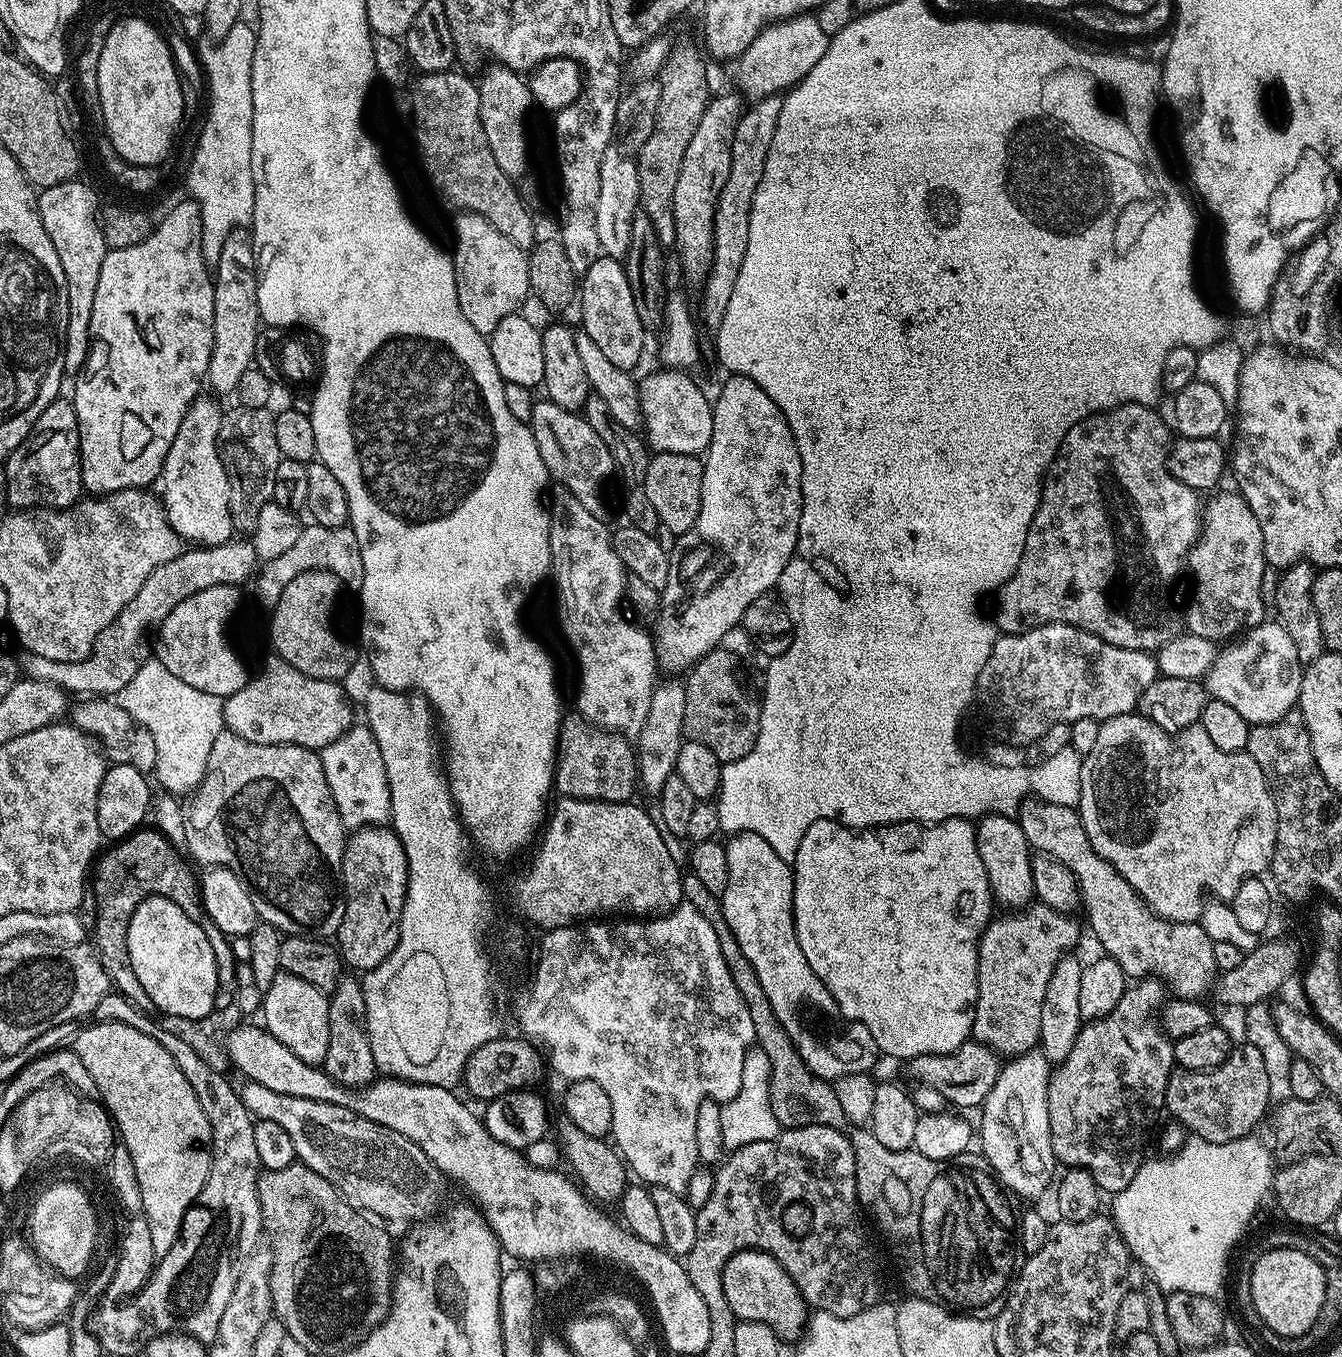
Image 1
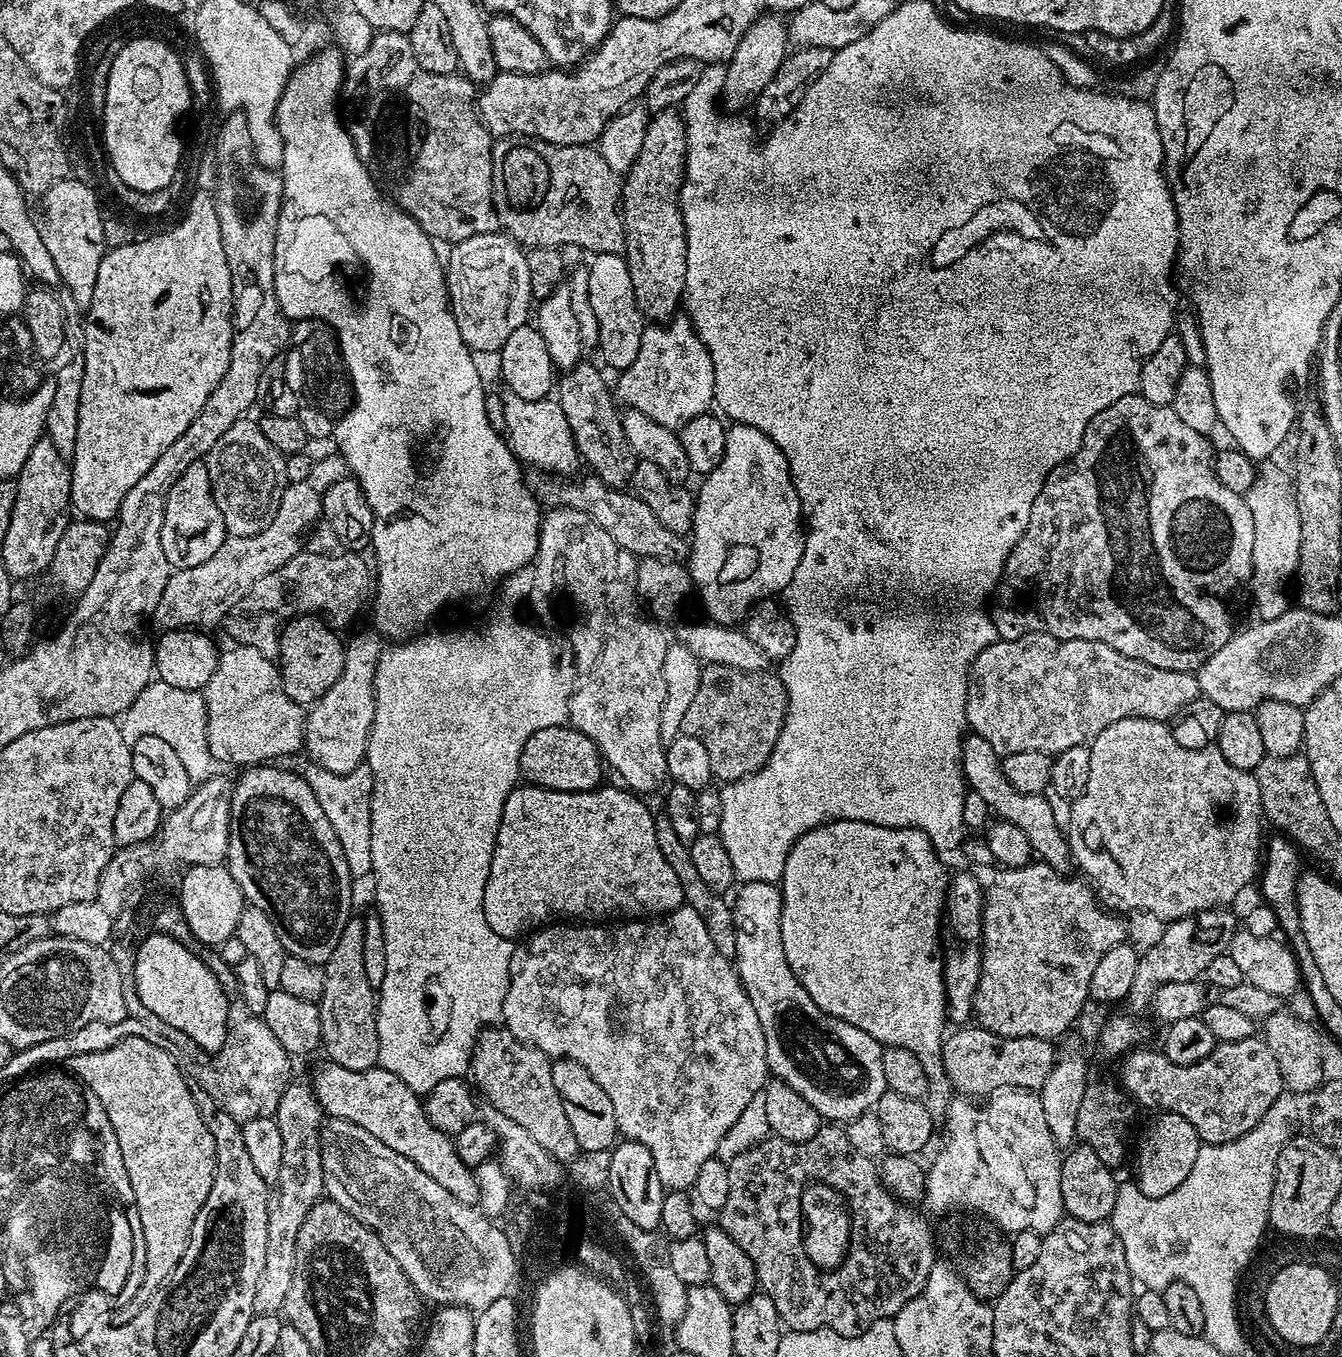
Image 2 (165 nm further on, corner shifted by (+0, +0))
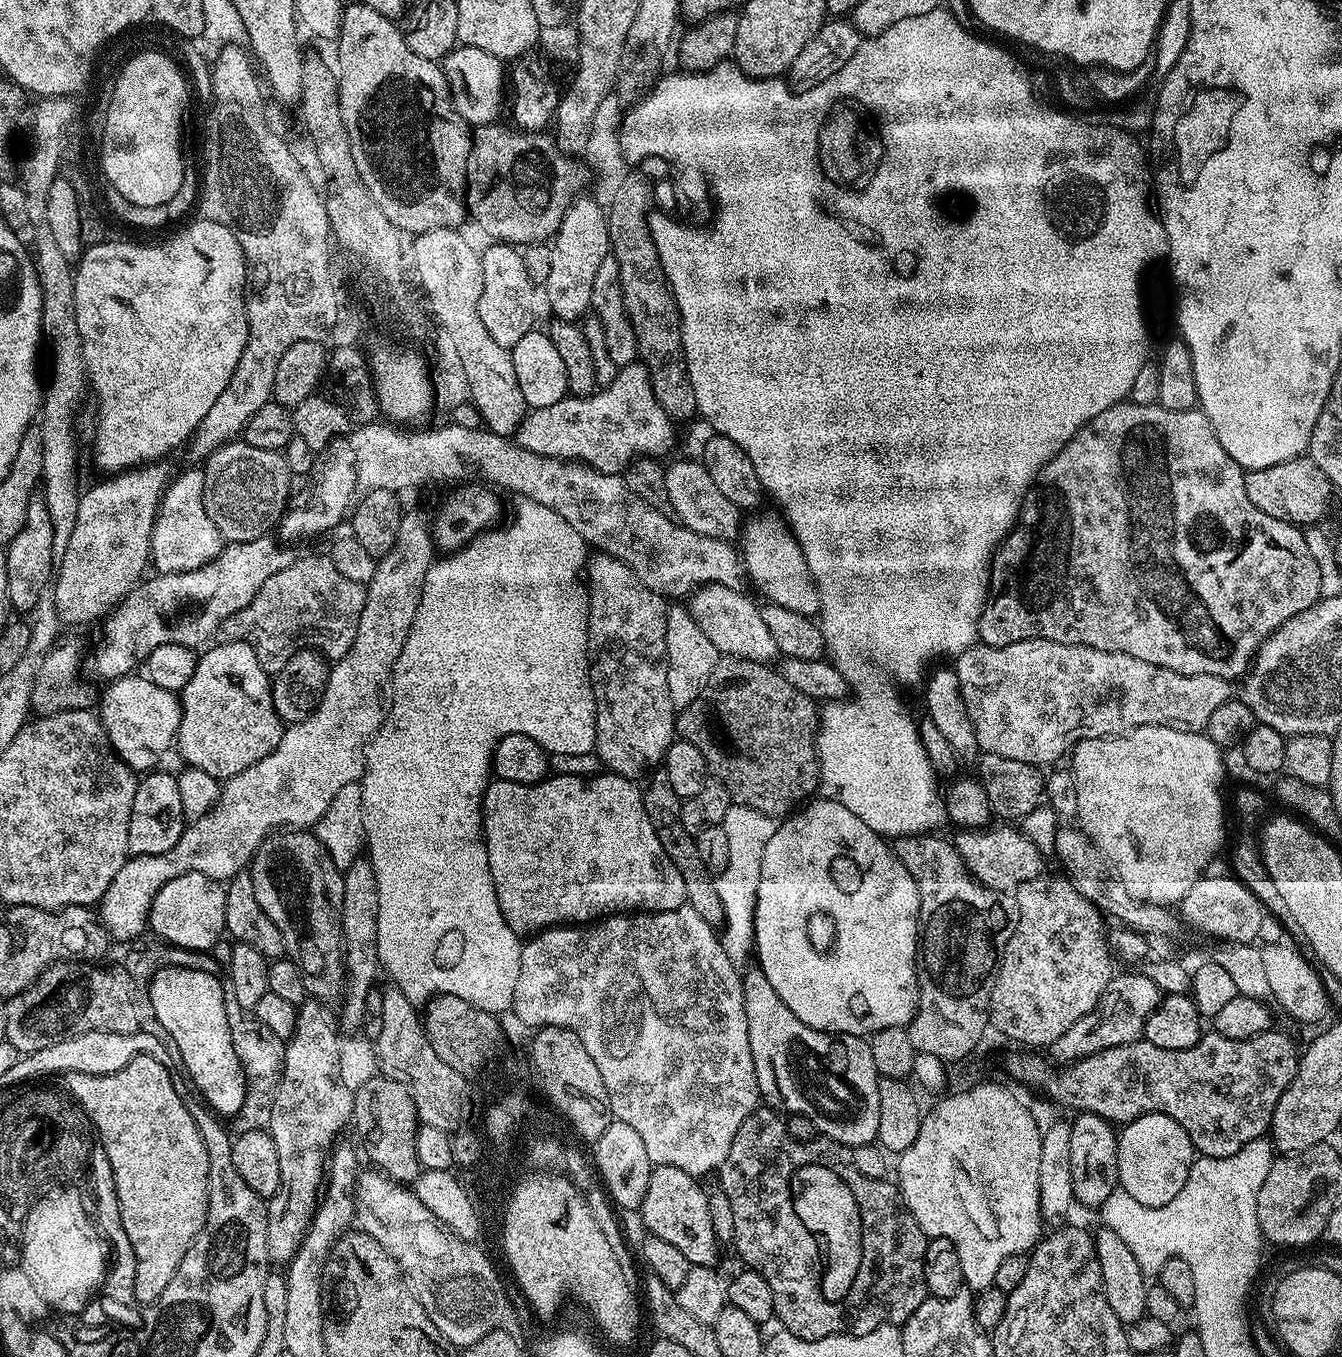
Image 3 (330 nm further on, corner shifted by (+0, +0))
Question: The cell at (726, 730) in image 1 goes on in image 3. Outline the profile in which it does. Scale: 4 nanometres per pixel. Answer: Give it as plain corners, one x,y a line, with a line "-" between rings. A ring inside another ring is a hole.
724,656
714,666
710,678
694,702
679,709
676,731
679,739
690,742
690,746
698,746
702,758
708,763
709,773
724,783
737,804
744,804
773,818
784,818
819,789
820,763
816,757
817,701
790,686
779,670
767,663
759,664
753,660

